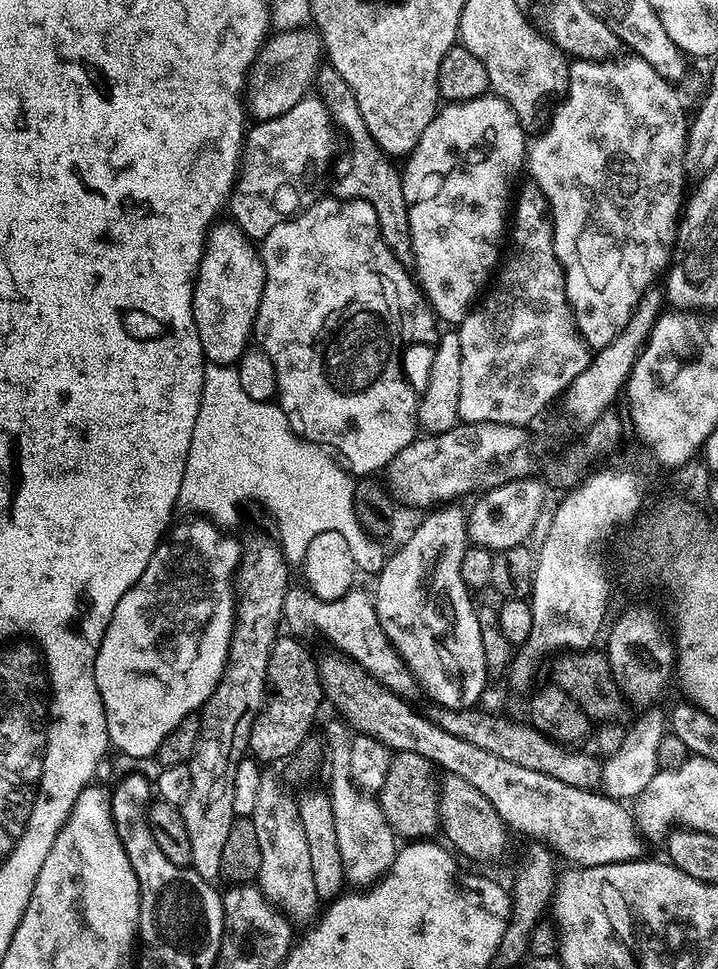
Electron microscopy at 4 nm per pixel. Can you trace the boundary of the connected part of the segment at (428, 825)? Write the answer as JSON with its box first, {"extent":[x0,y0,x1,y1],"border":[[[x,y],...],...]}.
{"extent":[378,752,440,842],"border":[[[409,752],[395,753],[390,762],[390,768],[386,770],[386,782],[378,794],[380,809],[397,837],[408,842],[420,842],[425,838],[432,838],[440,828],[440,802],[438,799],[437,781],[432,781],[434,766],[422,754],[410,754]]]}

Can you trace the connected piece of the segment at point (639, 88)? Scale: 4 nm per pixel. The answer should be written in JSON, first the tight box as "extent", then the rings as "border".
{"extent":[526,58,689,350],"border":[[[639,58],[631,59],[620,60],[617,64],[614,64],[615,62],[598,63],[573,59],[568,65],[568,90],[562,103],[555,109],[547,127],[537,135],[541,136],[533,144],[531,141],[526,152],[527,171],[532,171],[531,179],[548,199],[554,248],[556,256],[564,268],[564,289],[568,295],[568,303],[572,306],[572,314],[576,318],[576,328],[579,329],[580,335],[592,350],[604,348],[620,333],[621,328],[626,326],[626,322],[630,322],[630,318],[636,313],[637,308],[641,307],[643,300],[640,299],[647,294],[648,287],[659,278],[660,271],[662,271],[662,276],[665,269],[669,267],[670,261],[673,259],[673,257],[671,258],[672,247],[678,244],[678,225],[682,220],[682,205],[686,200],[686,191],[684,192],[686,173],[683,158],[684,149],[687,146],[689,121],[686,118],[684,120],[684,104],[680,101],[679,94],[672,89],[675,87],[660,77],[654,67]]]}

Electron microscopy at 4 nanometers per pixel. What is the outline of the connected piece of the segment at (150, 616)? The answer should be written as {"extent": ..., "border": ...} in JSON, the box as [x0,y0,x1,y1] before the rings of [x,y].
{"extent":[94,518,241,757],"border":[[[192,518],[189,524],[177,523],[167,533],[166,538],[161,539],[160,545],[154,550],[142,578],[122,594],[122,602],[114,606],[114,614],[110,618],[110,626],[106,626],[104,637],[100,643],[100,649],[94,662],[94,678],[98,686],[98,694],[102,698],[102,706],[106,714],[106,730],[108,731],[108,743],[117,753],[124,753],[136,757],[155,757],[158,746],[162,746],[162,738],[182,722],[182,718],[199,713],[204,703],[210,698],[210,694],[218,686],[218,682],[224,673],[224,663],[228,661],[228,646],[232,637],[232,622],[234,619],[234,577],[236,567],[240,565],[241,541],[235,540],[232,534],[221,530],[207,518]]]}

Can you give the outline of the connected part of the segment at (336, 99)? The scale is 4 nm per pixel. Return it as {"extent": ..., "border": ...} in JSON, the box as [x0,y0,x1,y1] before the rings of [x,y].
{"extent":[314,66,415,266],"border":[[[331,66],[321,67],[314,81],[315,87],[320,87],[318,98],[328,108],[328,115],[332,117],[333,125],[344,131],[348,139],[348,169],[344,177],[336,184],[335,195],[342,200],[365,200],[374,206],[374,214],[378,214],[378,230],[382,242],[394,254],[399,264],[405,266],[415,265],[412,239],[410,238],[410,222],[408,221],[408,203],[402,190],[402,172],[394,165],[393,157],[388,156],[378,146],[378,142],[366,130],[366,122],[362,122],[362,110],[358,110],[358,102],[346,86],[343,78]]]}

